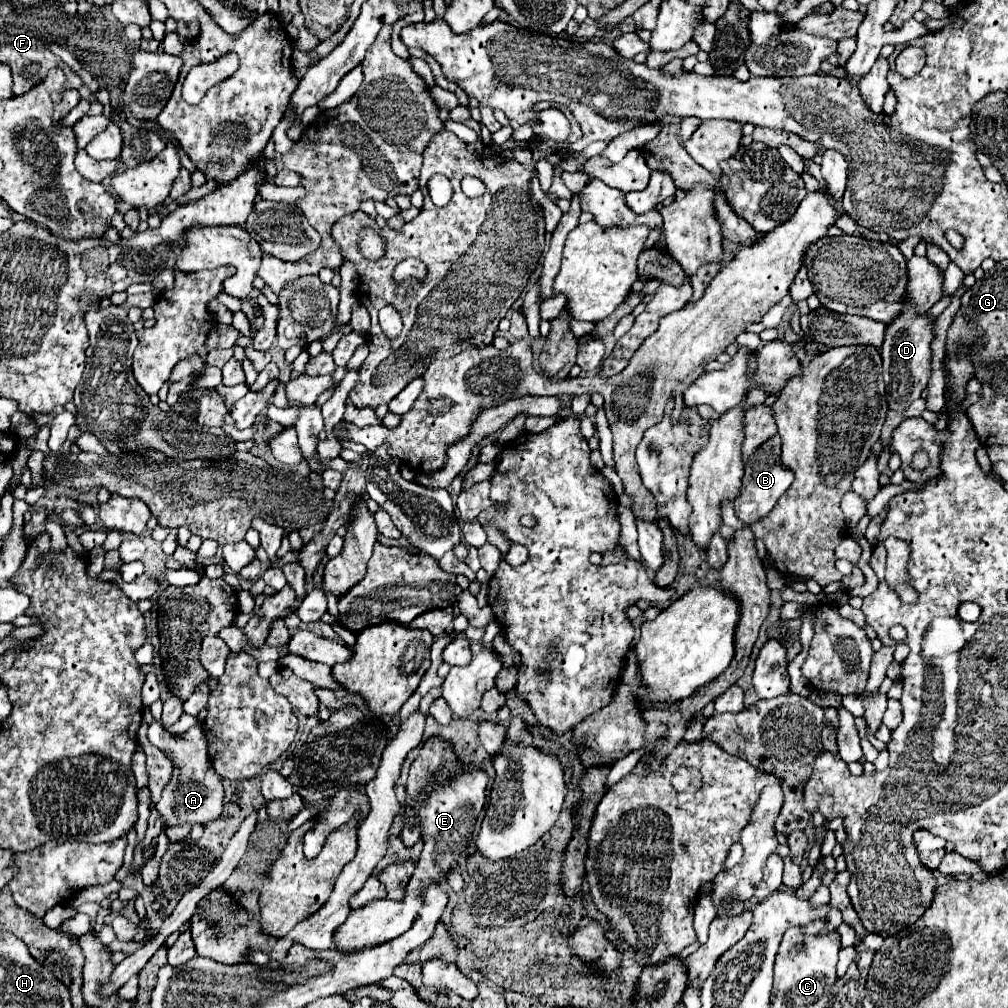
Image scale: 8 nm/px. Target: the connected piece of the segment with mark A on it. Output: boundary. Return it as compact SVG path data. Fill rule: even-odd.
M153 721L149 725L149 741L157 745L173 763L171 781L163 787L159 803L155 803L155 809L165 827L173 827L177 823L207 825L219 819L223 813L223 783L217 771L207 761L207 741L203 739L203 727L195 723L187 733L173 735L165 731L157 721Z

